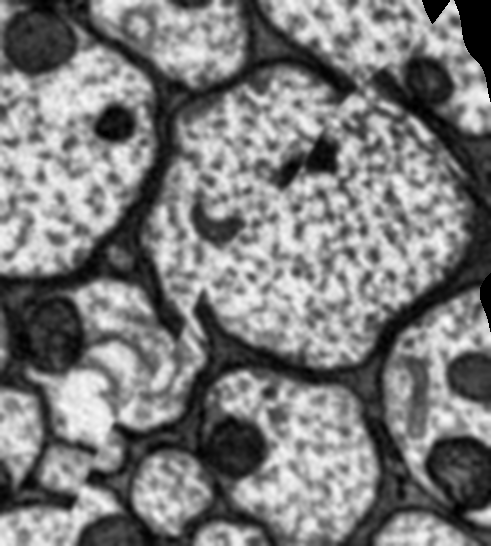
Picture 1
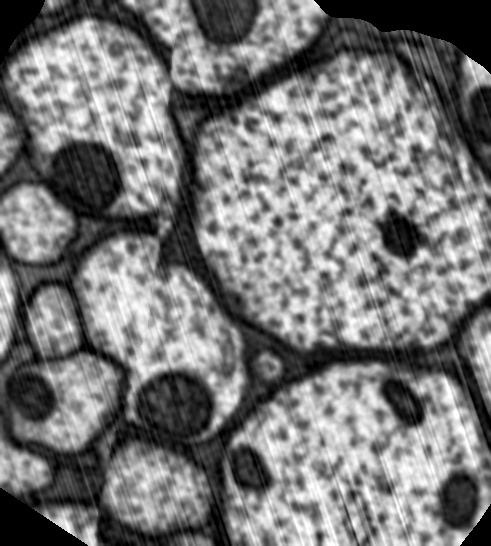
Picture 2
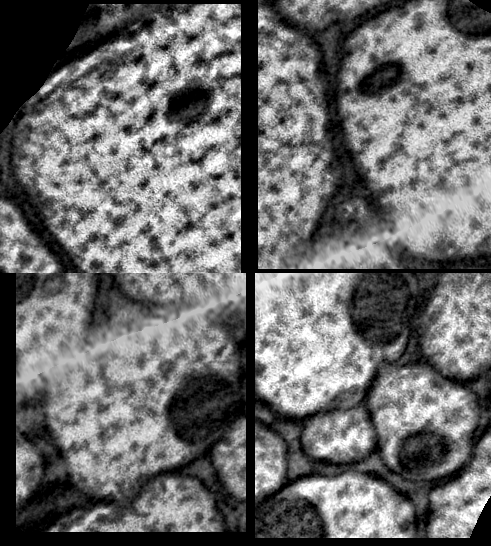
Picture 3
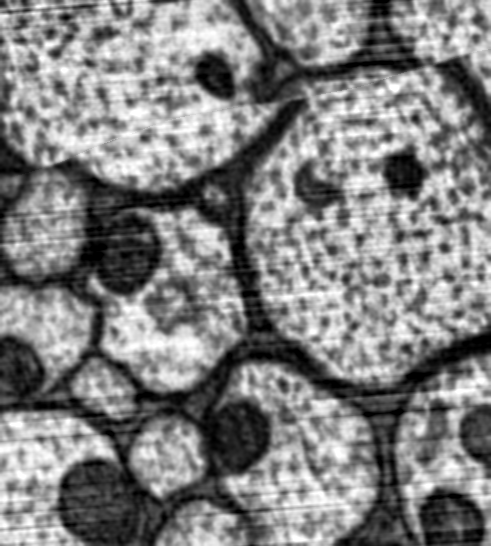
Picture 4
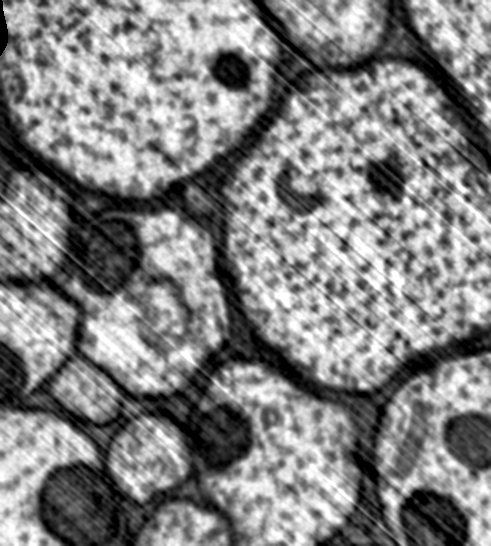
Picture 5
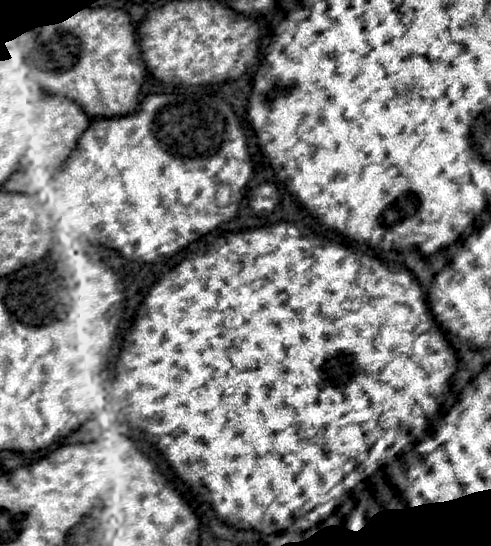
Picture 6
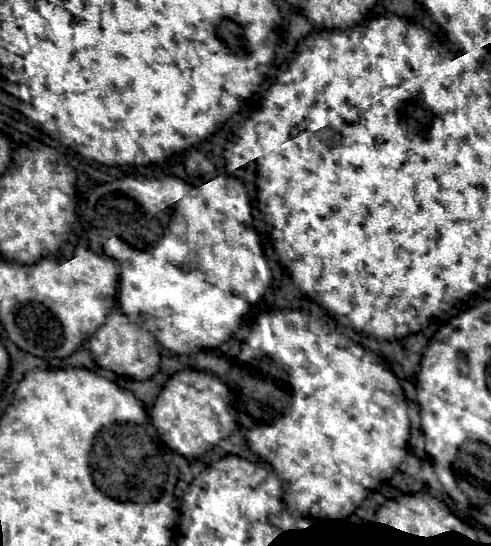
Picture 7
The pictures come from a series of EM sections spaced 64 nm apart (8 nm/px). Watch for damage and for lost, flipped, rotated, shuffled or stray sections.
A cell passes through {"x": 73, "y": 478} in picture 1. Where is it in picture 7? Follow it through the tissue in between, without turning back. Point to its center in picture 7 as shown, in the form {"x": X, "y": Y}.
{"x": 118, "y": 346}

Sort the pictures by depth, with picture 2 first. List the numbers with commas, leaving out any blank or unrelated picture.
2, 6, 3, 7, 4, 5, 1

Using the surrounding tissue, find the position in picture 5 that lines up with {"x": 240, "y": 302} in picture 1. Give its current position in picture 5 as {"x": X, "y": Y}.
{"x": 270, "y": 296}

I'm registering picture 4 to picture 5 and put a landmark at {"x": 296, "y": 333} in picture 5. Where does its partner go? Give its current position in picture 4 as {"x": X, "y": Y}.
{"x": 314, "y": 329}

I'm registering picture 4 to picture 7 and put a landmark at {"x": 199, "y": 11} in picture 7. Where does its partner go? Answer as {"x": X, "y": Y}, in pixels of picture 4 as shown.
{"x": 185, "y": 51}

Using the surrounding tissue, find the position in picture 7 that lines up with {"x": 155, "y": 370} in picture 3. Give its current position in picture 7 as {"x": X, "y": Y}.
{"x": 322, "y": 380}

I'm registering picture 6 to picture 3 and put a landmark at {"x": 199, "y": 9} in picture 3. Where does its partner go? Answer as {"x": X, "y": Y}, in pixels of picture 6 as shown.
{"x": 433, "y": 387}

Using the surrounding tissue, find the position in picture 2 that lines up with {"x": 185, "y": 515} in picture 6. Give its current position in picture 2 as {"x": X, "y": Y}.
{"x": 307, "y": 43}

